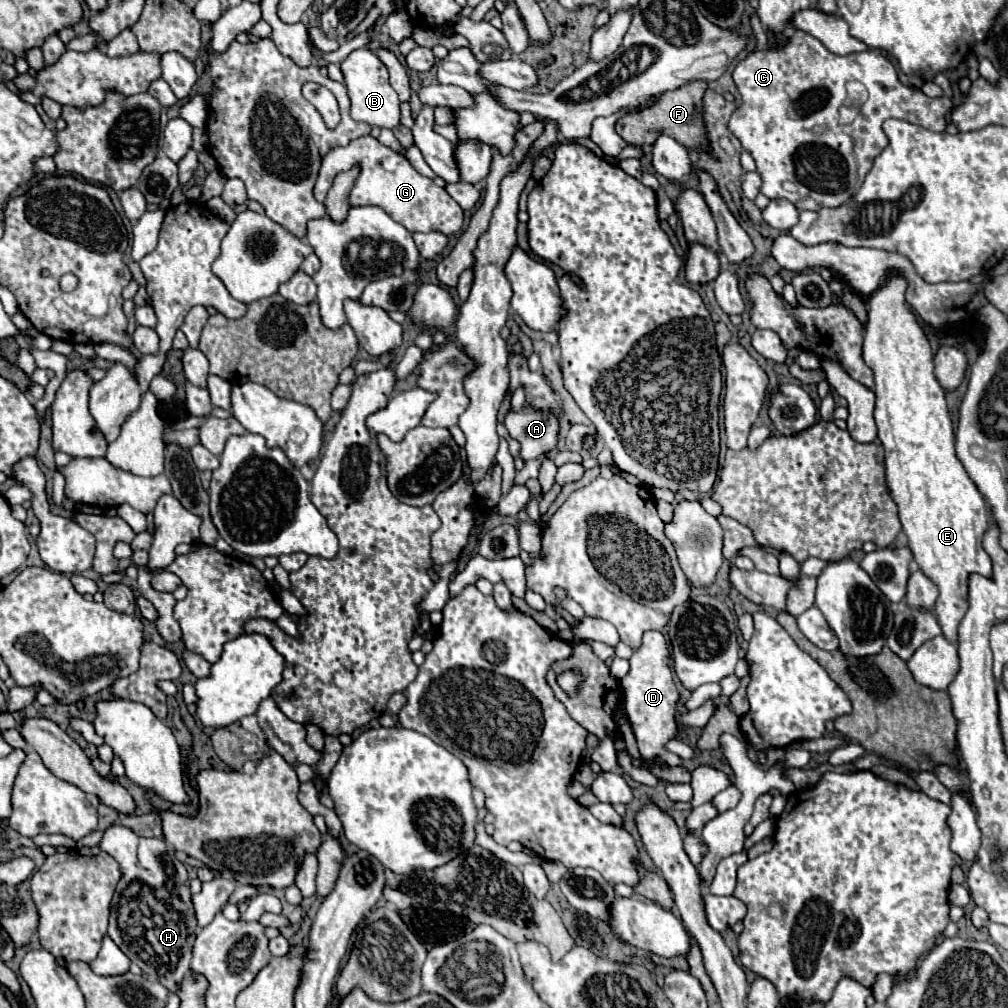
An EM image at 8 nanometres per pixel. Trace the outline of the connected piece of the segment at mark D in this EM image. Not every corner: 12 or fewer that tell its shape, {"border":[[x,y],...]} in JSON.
{"border":[[644,633],[620,681],[640,755],[670,767],[678,737],[664,635]]}

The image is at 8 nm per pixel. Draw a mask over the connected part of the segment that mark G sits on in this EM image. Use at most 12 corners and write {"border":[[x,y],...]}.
{"border":[[372,135],[322,157],[324,201],[362,165],[352,207],[376,205],[408,231],[456,235],[464,211]]}

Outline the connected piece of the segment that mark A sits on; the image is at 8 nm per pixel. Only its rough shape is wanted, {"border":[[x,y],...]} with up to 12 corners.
{"border":[[524,405],[504,425],[522,461],[558,445],[558,415]]}

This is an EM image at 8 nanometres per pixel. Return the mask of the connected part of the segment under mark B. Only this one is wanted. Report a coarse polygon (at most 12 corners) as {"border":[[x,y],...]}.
{"border":[[370,49],[342,63],[350,115],[396,127],[400,101]]}

